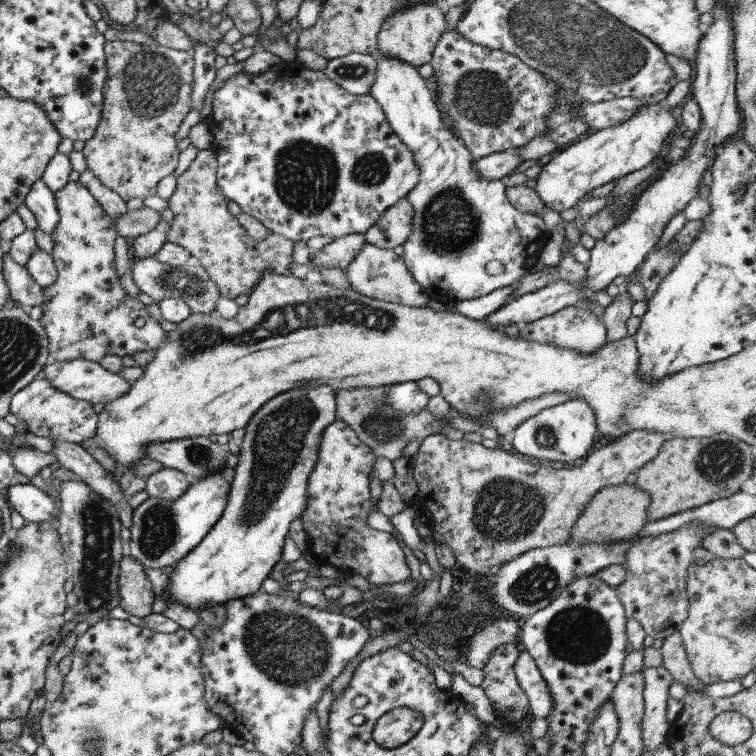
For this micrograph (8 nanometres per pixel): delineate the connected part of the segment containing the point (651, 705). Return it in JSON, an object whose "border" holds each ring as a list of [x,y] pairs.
{"border":[[[663,665],[641,670],[643,675],[642,699],[644,704],[640,724],[643,750],[650,753],[667,740],[668,723],[665,721],[667,688],[673,682]]]}

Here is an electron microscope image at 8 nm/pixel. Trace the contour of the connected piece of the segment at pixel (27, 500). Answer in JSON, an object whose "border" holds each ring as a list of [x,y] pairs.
{"border":[[[29,484],[10,485],[6,488],[6,503],[11,510],[22,516],[25,522],[40,523],[49,521],[55,524],[56,516],[53,498]]]}

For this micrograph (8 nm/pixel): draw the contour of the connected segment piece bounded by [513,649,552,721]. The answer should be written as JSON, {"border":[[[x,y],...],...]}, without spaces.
{"border":[[[519,649],[513,663],[513,672],[519,688],[527,697],[529,714],[532,717],[544,718],[548,721],[552,698],[534,660],[527,651]]]}

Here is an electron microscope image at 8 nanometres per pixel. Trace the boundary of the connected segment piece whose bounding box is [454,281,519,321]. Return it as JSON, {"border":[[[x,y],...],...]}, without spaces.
{"border":[[[519,281],[512,282],[510,285],[499,287],[492,290],[485,296],[474,299],[457,302],[454,306],[455,312],[469,317],[470,319],[481,321],[488,314],[501,308],[505,303],[509,302],[510,295],[516,290]]]}

